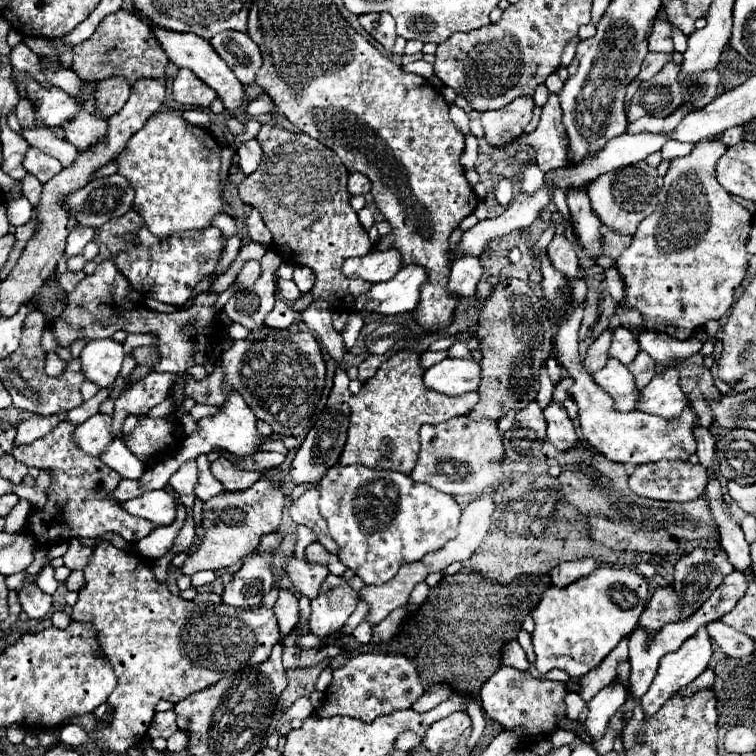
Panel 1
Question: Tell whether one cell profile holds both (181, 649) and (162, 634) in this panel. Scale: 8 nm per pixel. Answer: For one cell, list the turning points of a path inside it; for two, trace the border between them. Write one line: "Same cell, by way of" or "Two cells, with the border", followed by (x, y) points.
Same cell, by way of (168, 645)

